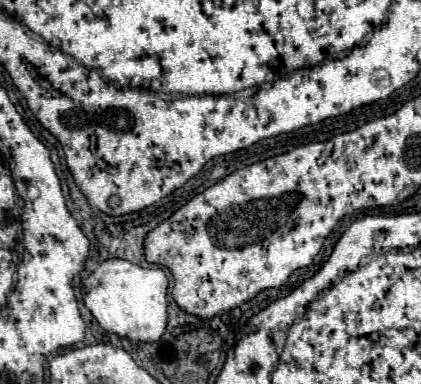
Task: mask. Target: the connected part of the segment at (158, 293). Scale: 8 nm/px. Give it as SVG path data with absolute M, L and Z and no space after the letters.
M111 258L81 282L83 302L111 334L139 342L157 342L167 326L167 276L161 268L141 268L133 262Z

